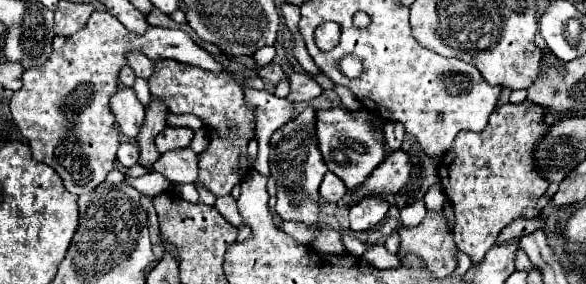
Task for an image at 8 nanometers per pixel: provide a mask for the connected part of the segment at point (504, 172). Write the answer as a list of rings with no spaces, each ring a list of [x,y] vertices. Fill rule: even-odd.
[[[525,100],[523,104],[503,104],[495,108],[483,132],[459,132],[457,140],[453,142],[453,148],[439,162],[441,186],[455,210],[455,228],[453,228],[455,244],[461,252],[465,252],[473,260],[473,264],[481,264],[485,254],[497,242],[501,230],[507,228],[513,220],[537,216],[537,200],[545,194],[549,186],[539,176],[533,164],[533,146],[541,138],[541,132],[545,132],[547,128],[543,124],[543,114],[545,114],[543,106],[537,106],[529,100]]]

